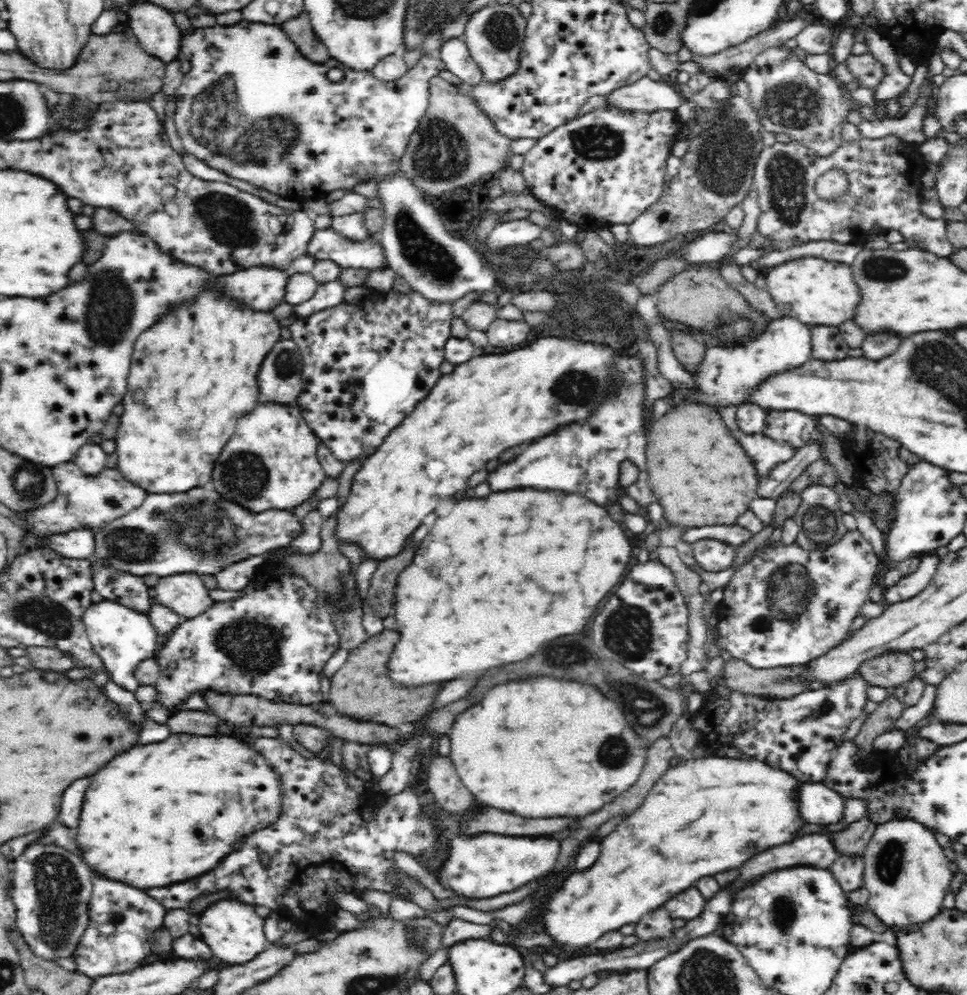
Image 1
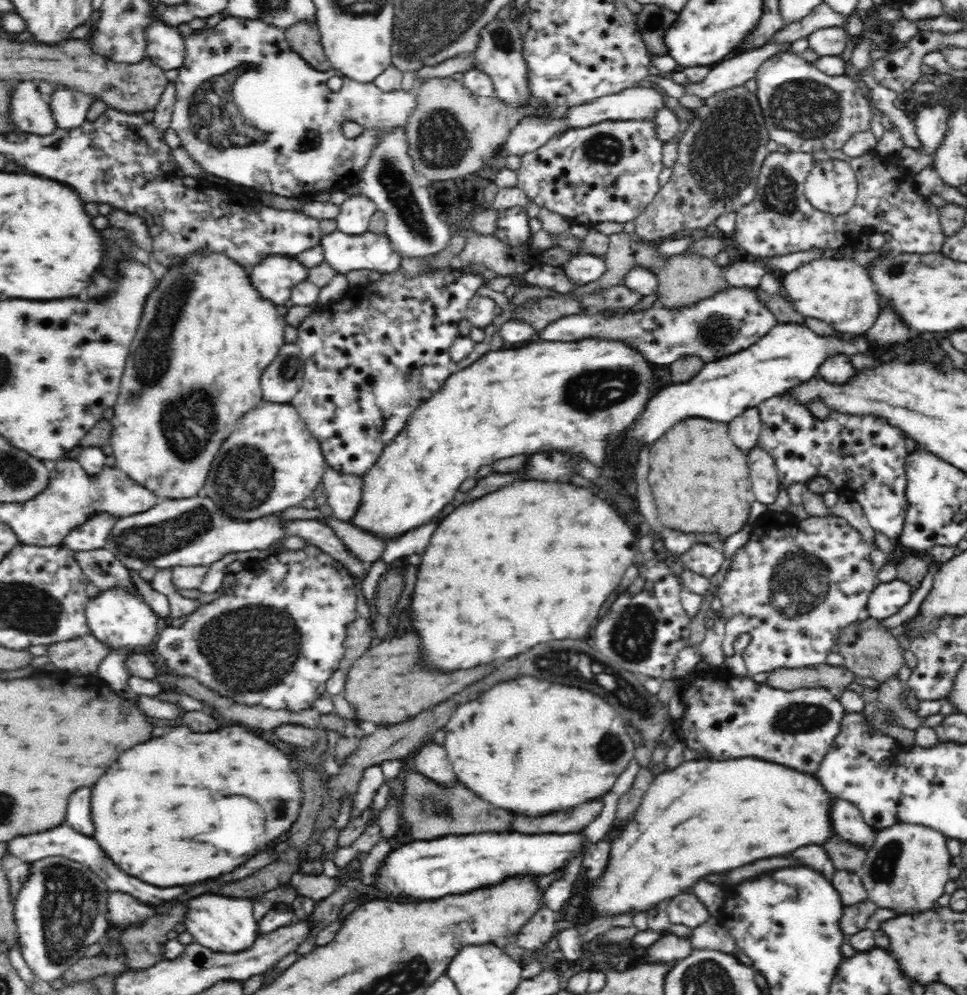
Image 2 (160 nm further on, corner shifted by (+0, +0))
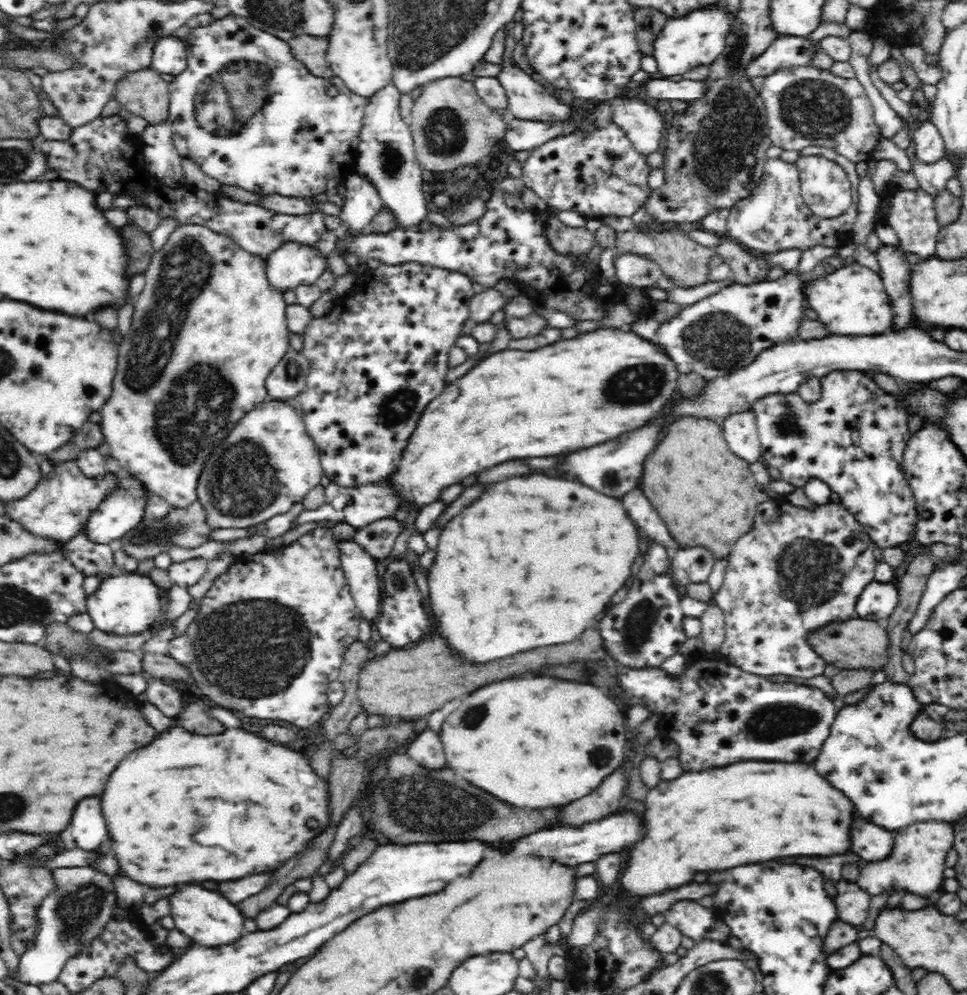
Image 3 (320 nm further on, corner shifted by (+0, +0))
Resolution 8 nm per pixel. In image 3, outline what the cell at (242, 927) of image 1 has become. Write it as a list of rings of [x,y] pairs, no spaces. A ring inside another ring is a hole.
[[[188,886],[188,890],[176,892],[172,896],[172,910],[170,912],[174,912],[176,928],[182,934],[189,936],[193,944],[203,947],[228,946],[238,942],[242,936],[249,933],[244,928],[246,918],[236,904],[228,902],[218,892],[210,892],[210,890],[204,890],[198,886]]]

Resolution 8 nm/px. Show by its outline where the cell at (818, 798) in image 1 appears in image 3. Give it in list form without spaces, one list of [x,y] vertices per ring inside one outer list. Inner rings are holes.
[[[854,814],[850,824],[850,852],[862,856],[867,862],[884,858],[890,850],[890,832]]]

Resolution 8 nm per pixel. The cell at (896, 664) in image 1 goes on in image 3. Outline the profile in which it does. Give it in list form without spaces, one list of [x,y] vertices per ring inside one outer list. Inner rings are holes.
[[[856,618],[847,622],[838,622],[826,626],[824,629],[808,636],[808,643],[812,649],[825,659],[827,664],[832,664],[838,669],[858,670],[884,670],[889,664],[890,641],[886,626],[881,626],[878,621]]]

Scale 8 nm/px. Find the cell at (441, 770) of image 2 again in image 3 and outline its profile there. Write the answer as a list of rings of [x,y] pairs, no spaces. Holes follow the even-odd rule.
[[[428,728],[408,744],[406,752],[412,760],[428,770],[449,768],[439,734]]]

